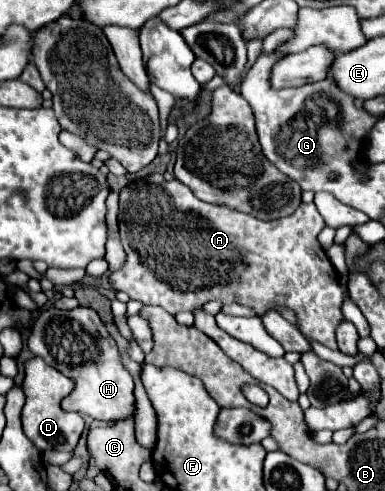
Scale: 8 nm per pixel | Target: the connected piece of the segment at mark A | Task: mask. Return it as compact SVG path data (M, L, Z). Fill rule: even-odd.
M153 174L145 180L125 186L119 202L119 232L127 252L127 262L121 270L109 274L109 282L115 290L127 292L131 300L139 300L149 306L161 306L173 316L183 310L191 312L193 308L211 300L253 306L257 316L265 314L273 304L283 304L295 310L299 316L299 330L305 338L317 340L333 350L337 348L335 328L345 320L341 306L347 298L347 292L339 280L339 272L333 268L327 252L317 240L317 234L325 228L325 222L315 204L301 204L290 216L265 222L227 206L201 202L185 184L179 180L167 182L161 174ZM219 264L227 264L227 278L219 278Z

